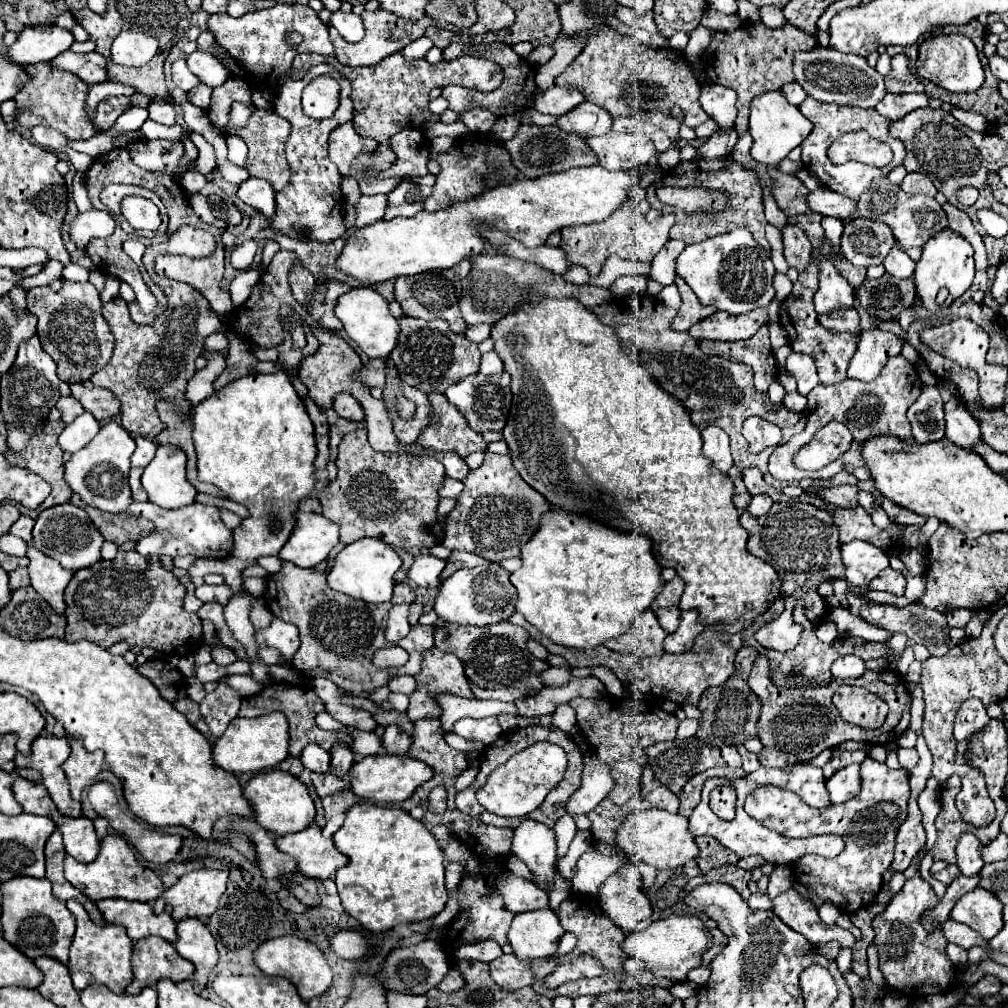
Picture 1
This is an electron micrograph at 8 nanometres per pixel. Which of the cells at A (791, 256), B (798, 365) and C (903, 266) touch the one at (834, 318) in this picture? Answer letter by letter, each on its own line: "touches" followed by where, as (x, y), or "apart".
A: apart
B: apart
C: apart

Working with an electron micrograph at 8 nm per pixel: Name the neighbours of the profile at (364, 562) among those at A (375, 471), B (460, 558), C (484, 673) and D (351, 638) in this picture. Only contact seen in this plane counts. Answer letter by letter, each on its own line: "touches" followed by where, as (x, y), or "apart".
A: touches (372, 537)
B: apart
C: apart
D: touches (357, 598)

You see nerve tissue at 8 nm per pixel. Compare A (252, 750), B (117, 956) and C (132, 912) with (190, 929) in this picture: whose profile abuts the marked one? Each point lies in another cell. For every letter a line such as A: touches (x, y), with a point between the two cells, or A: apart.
A: apart
B: apart
C: touches (175, 932)

